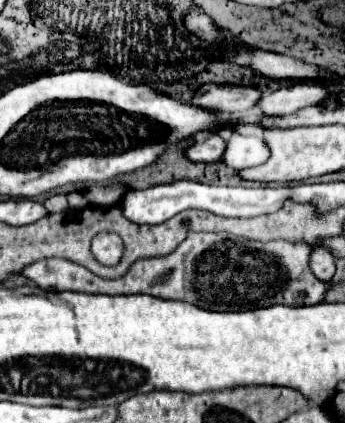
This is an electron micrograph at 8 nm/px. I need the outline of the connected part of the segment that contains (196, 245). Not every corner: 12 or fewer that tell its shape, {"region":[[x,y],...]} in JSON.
{"region":[[190,232],[116,280],[60,258],[42,290],[148,294],[212,312],[322,302],[306,242]]}

